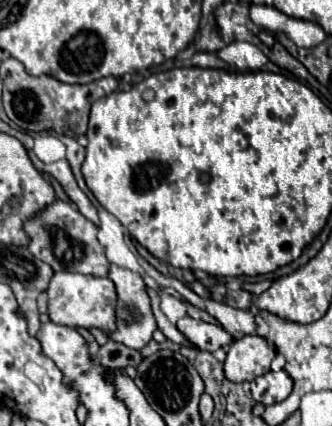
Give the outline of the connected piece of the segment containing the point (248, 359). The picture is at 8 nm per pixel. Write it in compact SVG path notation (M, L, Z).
M258 334L236 338L224 360L224 374L230 382L252 382L270 370L274 356L276 352Z

